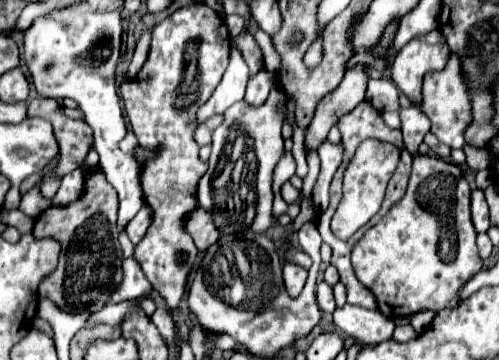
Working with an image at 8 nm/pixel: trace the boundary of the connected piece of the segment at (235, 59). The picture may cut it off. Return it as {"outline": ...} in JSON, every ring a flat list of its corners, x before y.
{"outline":[[231,51,229,67,217,85,211,99,199,109,199,123,209,119,215,113,225,113,233,103,241,101,245,96,245,87,249,80,249,69,237,51]]}

